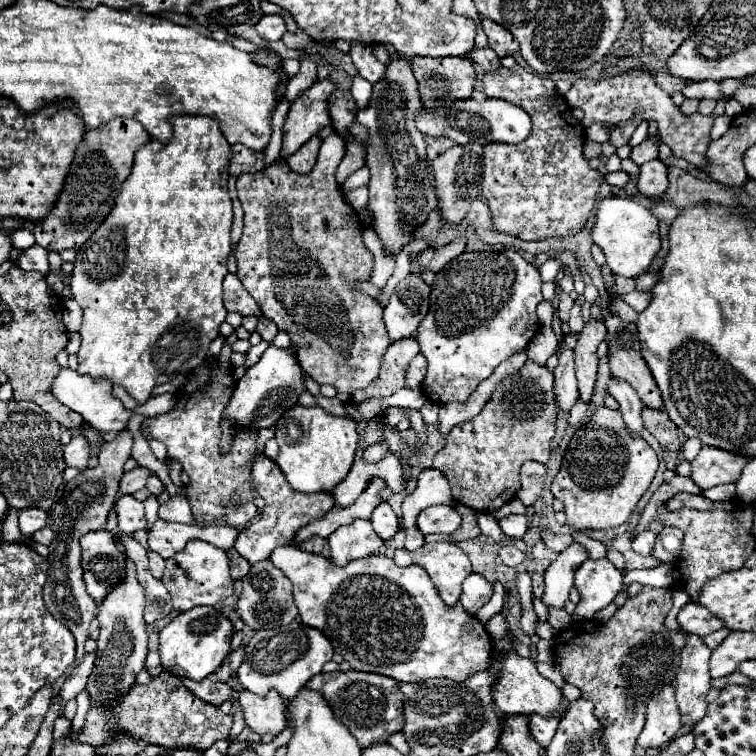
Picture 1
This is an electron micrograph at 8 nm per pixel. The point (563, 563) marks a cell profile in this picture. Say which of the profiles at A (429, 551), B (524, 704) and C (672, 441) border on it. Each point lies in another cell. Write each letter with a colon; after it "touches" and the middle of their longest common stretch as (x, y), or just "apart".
A: apart
B: apart
C: apart

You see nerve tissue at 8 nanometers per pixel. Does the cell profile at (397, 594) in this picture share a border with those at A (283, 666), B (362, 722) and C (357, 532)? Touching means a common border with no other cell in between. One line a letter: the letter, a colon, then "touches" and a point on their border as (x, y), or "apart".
A: touches (321, 632)
B: touches (377, 673)
C: touches (350, 561)

